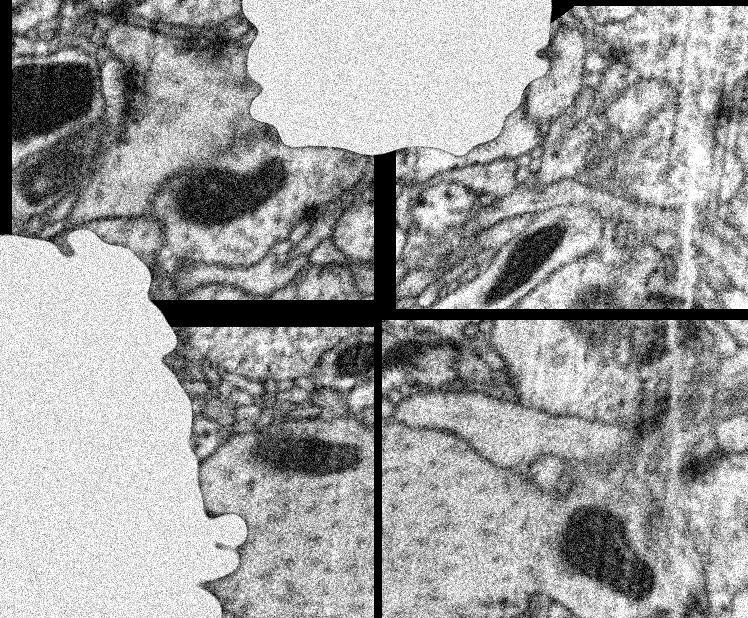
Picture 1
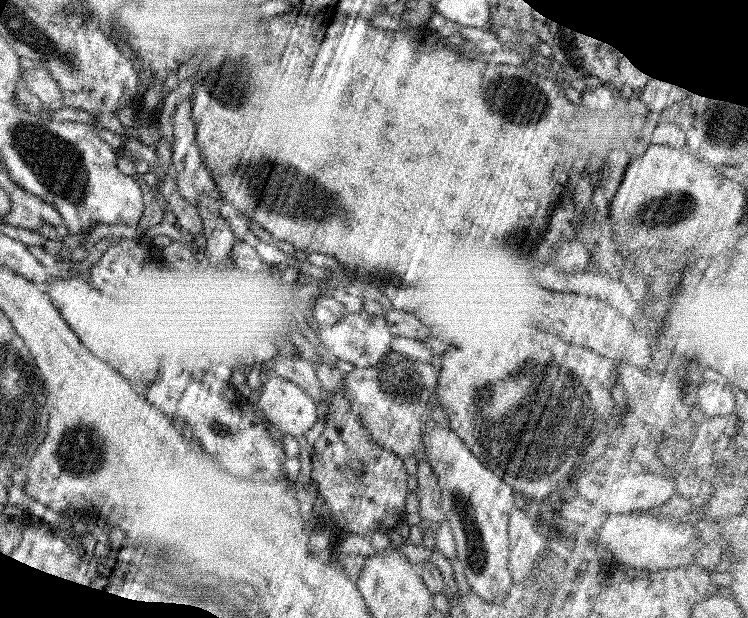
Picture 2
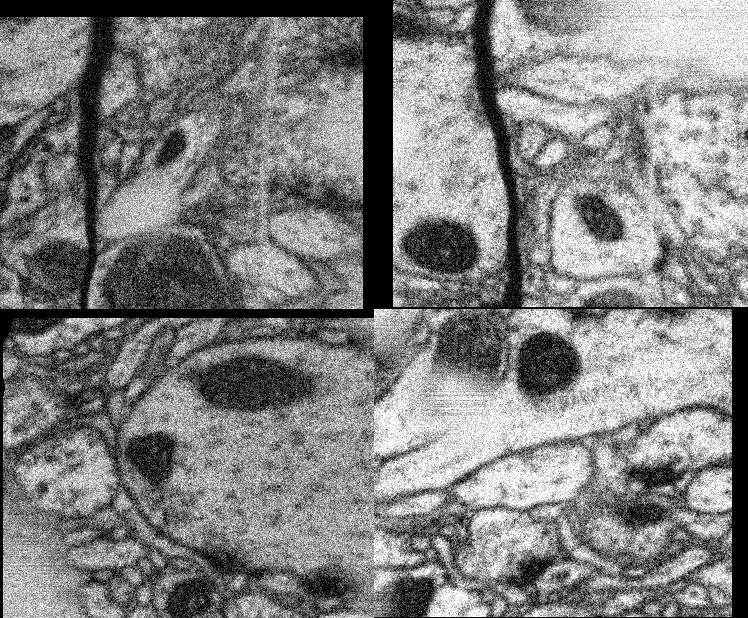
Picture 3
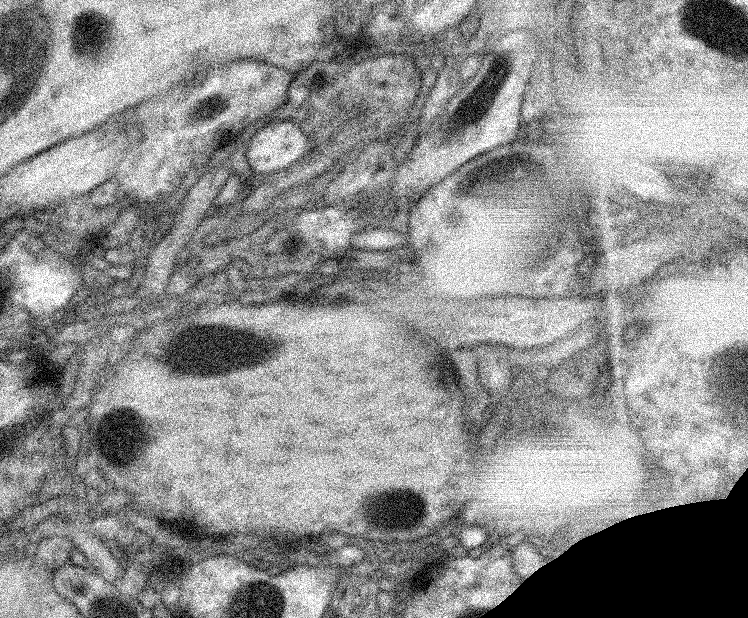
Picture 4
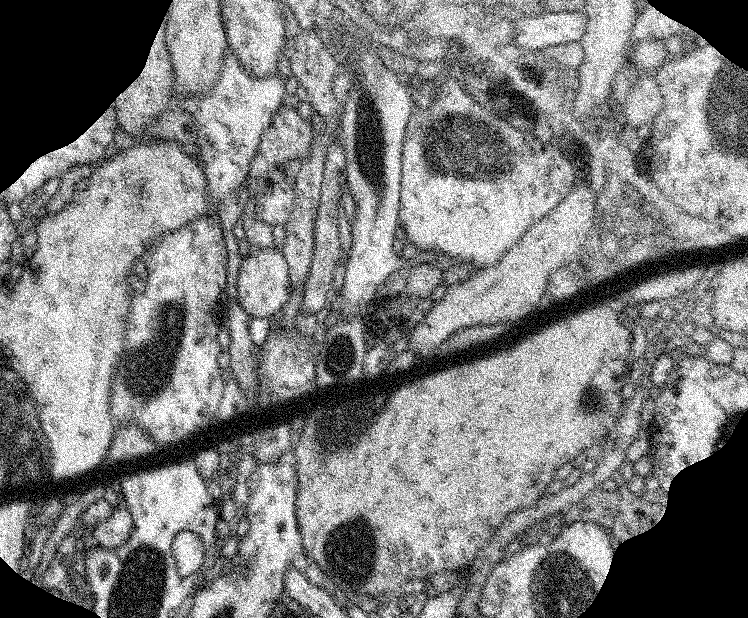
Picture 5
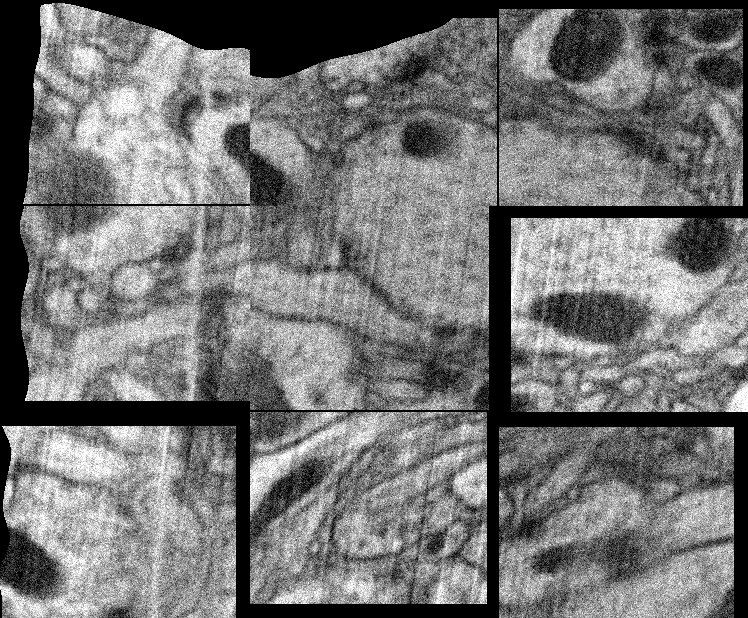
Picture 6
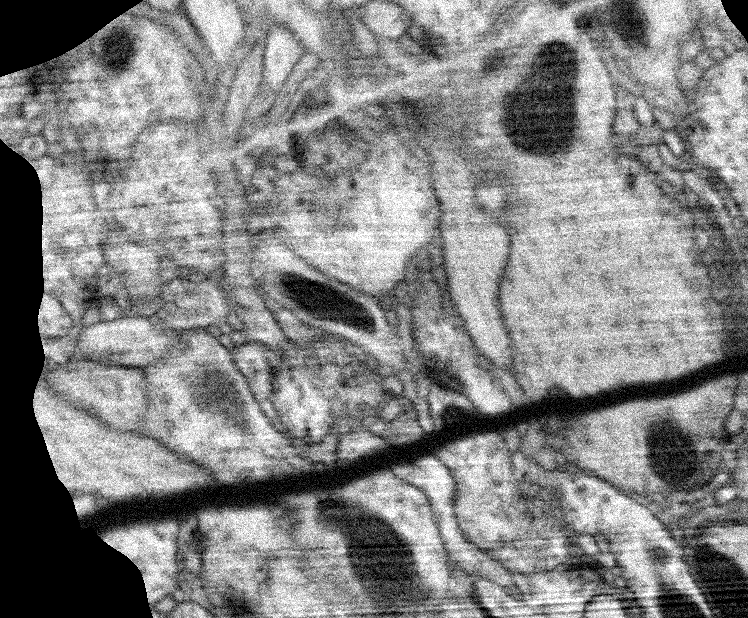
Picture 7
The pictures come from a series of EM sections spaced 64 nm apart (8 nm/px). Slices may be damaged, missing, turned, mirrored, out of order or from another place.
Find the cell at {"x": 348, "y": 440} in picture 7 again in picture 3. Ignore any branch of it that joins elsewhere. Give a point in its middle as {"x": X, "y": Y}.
{"x": 717, "y": 489}

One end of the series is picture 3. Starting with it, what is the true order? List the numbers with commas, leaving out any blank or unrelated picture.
3, 2, 4, 6, 5, 1, 7

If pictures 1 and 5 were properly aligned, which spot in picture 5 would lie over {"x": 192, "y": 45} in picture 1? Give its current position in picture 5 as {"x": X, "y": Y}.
{"x": 11, "y": 286}

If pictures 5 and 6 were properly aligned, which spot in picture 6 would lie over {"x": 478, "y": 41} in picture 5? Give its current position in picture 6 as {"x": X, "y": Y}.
{"x": 162, "y": 471}

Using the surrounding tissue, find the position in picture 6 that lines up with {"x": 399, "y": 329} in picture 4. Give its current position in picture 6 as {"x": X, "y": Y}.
{"x": 392, "y": 298}

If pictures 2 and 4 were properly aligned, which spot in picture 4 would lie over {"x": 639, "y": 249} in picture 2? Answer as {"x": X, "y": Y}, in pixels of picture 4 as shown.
{"x": 556, "y": 408}

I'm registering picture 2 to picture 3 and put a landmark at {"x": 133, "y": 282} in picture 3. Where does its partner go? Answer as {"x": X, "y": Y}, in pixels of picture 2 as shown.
{"x": 493, "y": 415}

